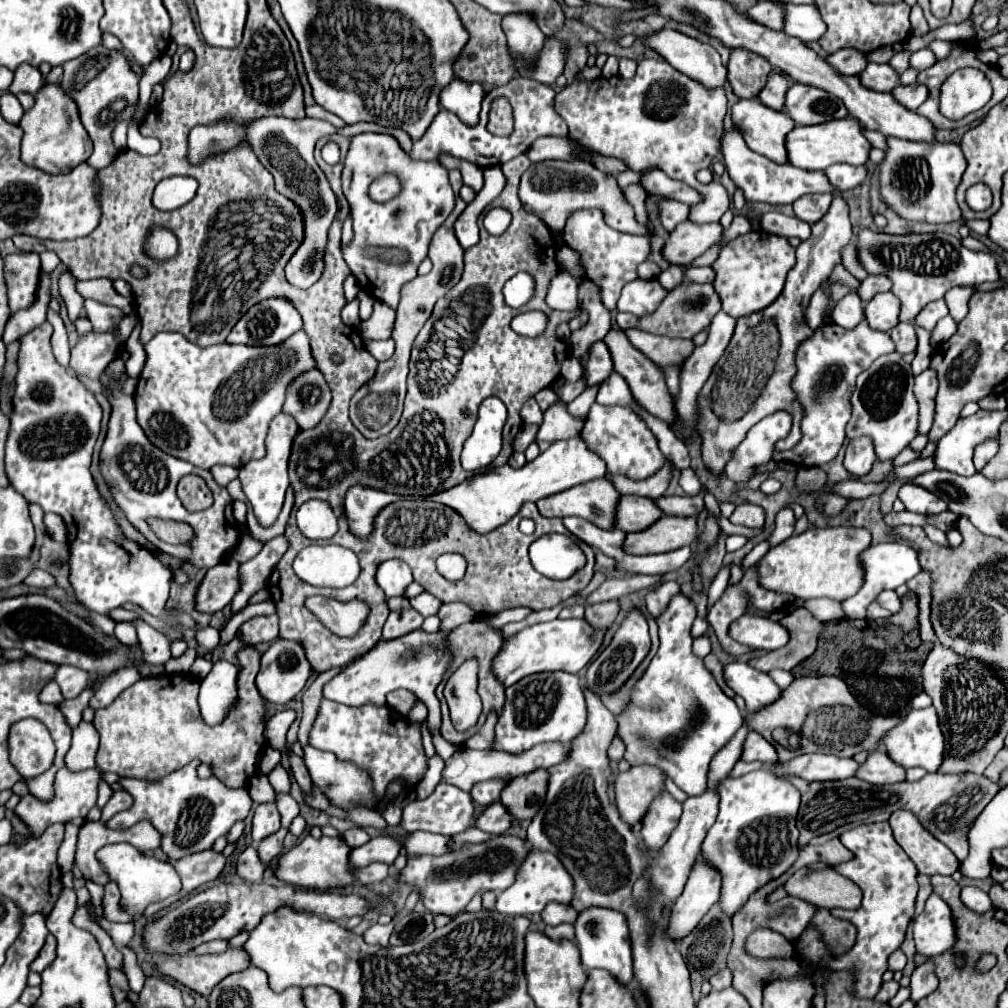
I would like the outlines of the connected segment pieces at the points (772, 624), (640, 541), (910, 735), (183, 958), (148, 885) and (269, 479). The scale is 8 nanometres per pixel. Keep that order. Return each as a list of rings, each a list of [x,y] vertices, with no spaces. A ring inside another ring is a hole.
[[[744,615],[730,625],[730,637],[752,649],[774,651],[784,647],[790,641],[790,633],[778,621],[768,617]]]
[[[666,515],[652,527],[638,533],[628,533],[624,549],[632,555],[668,553],[692,545],[698,539],[698,519],[682,515]]]
[[[934,707],[926,709],[916,709],[906,715],[882,741],[888,749],[888,755],[900,763],[902,767],[924,767],[926,771],[938,771],[944,759],[944,735],[938,723],[938,713]]]
[[[228,949],[216,955],[172,955],[160,963],[160,971],[182,985],[208,997],[210,991],[228,975],[250,967],[244,949]]]
[[[114,843],[114,845],[102,847],[98,851],[98,861],[102,863],[102,869],[110,875],[110,881],[118,885],[122,895],[120,905],[128,915],[132,915],[132,921],[138,921],[150,903],[158,903],[180,893],[182,885],[174,865],[158,861],[150,855],[144,855],[138,849],[130,847],[130,843]]]
[[[278,413],[272,423],[270,423],[270,431],[266,437],[266,457],[260,461],[250,461],[248,465],[244,465],[240,469],[240,481],[242,481],[242,489],[244,495],[248,497],[254,515],[258,519],[258,523],[262,527],[270,527],[274,525],[274,521],[278,519],[278,513],[282,509],[284,503],[284,495],[288,489],[288,461],[290,461],[290,445],[294,445],[294,435],[298,435],[298,431],[302,431],[298,427],[298,423],[294,423],[294,417],[286,415],[286,413]]]

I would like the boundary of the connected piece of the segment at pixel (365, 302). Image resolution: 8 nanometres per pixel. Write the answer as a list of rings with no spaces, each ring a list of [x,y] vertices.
[[[358,291],[356,299],[360,301],[360,319],[362,319],[362,321],[370,319],[370,315],[372,315],[372,311],[374,311],[374,299],[370,299],[370,295],[366,295],[364,291]]]

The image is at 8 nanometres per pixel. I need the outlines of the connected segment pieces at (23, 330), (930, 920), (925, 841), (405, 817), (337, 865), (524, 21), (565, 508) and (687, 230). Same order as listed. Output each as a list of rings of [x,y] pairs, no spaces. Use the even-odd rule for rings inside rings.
[[[42,271],[36,301],[32,303],[32,307],[20,309],[8,319],[8,325],[4,331],[4,343],[8,345],[14,339],[20,339],[22,335],[30,333],[34,327],[38,327],[42,321],[46,321],[48,303],[50,303],[50,275],[46,271]]]
[[[932,893],[924,911],[914,921],[914,943],[918,955],[934,957],[950,951],[956,943],[956,927],[950,907],[944,899]]]
[[[894,811],[890,817],[890,825],[894,831],[894,839],[898,845],[906,851],[906,855],[914,861],[916,869],[924,875],[952,875],[960,861],[956,855],[940,843],[940,839],[934,839],[922,823],[918,823],[918,817],[910,811]]]
[[[440,783],[436,787],[436,791],[424,799],[424,801],[412,801],[404,807],[402,811],[402,827],[406,831],[430,831],[430,833],[440,833],[440,835],[454,835],[454,833],[462,833],[466,829],[476,827],[478,821],[478,813],[482,813],[474,801],[470,799],[470,795],[450,783]]]
[[[308,835],[296,847],[292,847],[286,855],[280,857],[278,867],[276,867],[276,875],[278,875],[278,879],[292,883],[292,885],[318,887],[318,889],[342,887],[342,885],[350,885],[356,881],[360,881],[362,885],[370,885],[370,883],[376,883],[376,881],[382,881],[388,877],[388,865],[386,863],[372,863],[364,869],[356,869],[356,873],[350,875],[346,861],[348,861],[348,853],[351,850],[341,836],[314,839],[312,835]]]
[[[504,15],[502,29],[508,37],[510,51],[522,61],[534,59],[546,39],[542,31],[538,31],[538,23],[534,23],[532,15]]]
[[[602,477],[590,483],[576,485],[568,491],[550,495],[546,499],[540,499],[536,505],[544,517],[576,515],[594,523],[596,527],[614,529],[618,499],[620,499],[620,493],[616,491],[614,483],[608,477]]]
[[[686,219],[670,233],[670,239],[662,247],[662,255],[672,265],[690,265],[712,245],[722,243],[722,235],[724,227],[720,223],[700,225]]]

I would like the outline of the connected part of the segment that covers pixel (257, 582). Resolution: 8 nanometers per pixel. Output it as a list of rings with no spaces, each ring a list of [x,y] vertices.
[[[278,535],[278,537],[270,539],[268,543],[264,543],[264,549],[254,559],[240,565],[242,587],[240,587],[238,595],[232,599],[232,603],[230,603],[232,615],[248,605],[250,595],[264,589],[272,569],[276,567],[276,563],[286,553],[286,547],[290,547],[290,543],[286,543],[286,535]]]

